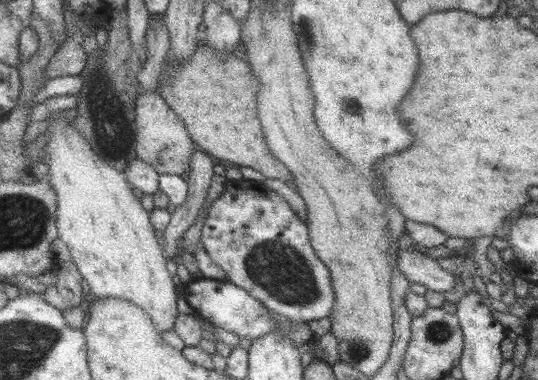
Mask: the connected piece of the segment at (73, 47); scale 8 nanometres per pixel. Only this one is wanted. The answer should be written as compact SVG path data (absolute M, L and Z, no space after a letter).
M69 37L67 42L56 51L50 64L44 69L48 78L78 75L88 58L78 37Z

